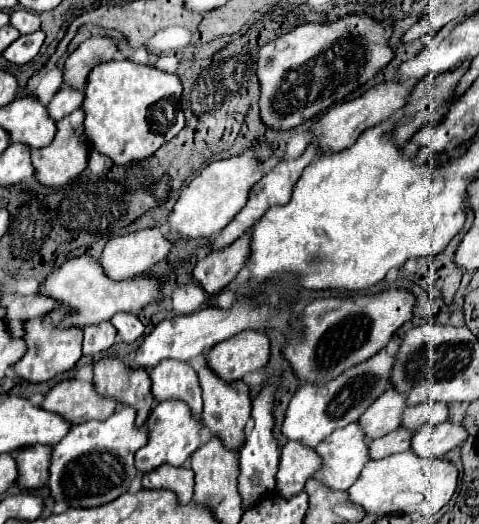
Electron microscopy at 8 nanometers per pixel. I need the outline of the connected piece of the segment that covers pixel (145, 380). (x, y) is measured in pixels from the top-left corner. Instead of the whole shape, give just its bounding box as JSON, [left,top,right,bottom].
[94,355,154,425]

